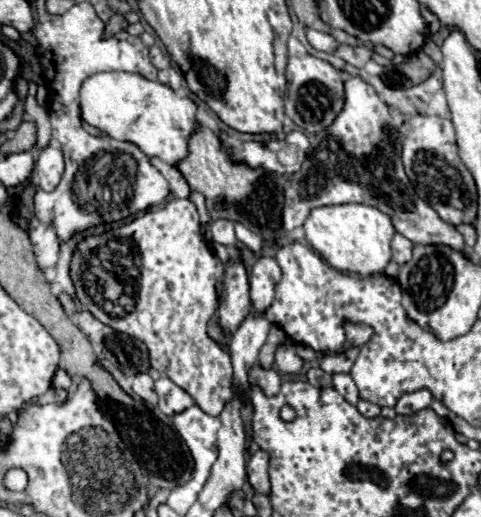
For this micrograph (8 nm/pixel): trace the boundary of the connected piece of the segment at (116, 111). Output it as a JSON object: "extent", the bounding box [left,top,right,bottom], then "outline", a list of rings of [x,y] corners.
{"extent":[80,73,196,165],"outline":[[[94,73],[80,89],[82,119],[118,141],[140,147],[148,157],[160,157],[168,165],[176,165],[188,155],[188,137],[196,127],[196,105],[180,99],[160,81],[150,81],[138,73]]]}

